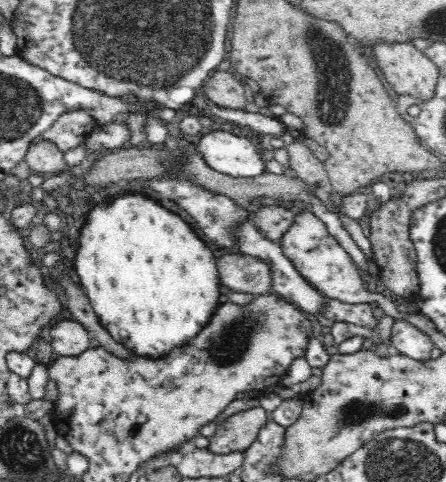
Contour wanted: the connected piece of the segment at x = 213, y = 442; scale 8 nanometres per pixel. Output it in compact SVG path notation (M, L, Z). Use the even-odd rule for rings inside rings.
M261 406L235 413L226 417L223 423L217 427L216 433L209 438L207 449L213 453L227 455L227 453L247 450L248 447L257 439L259 431L268 423L270 414Z

